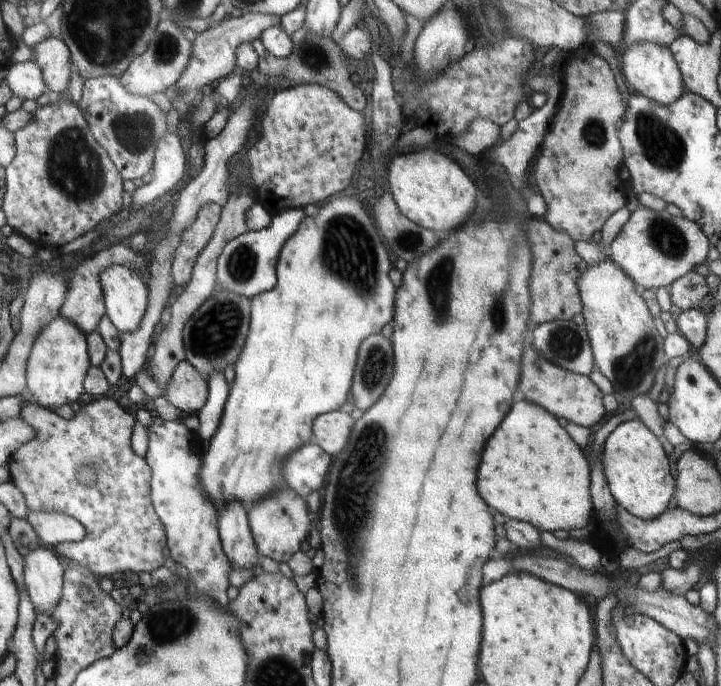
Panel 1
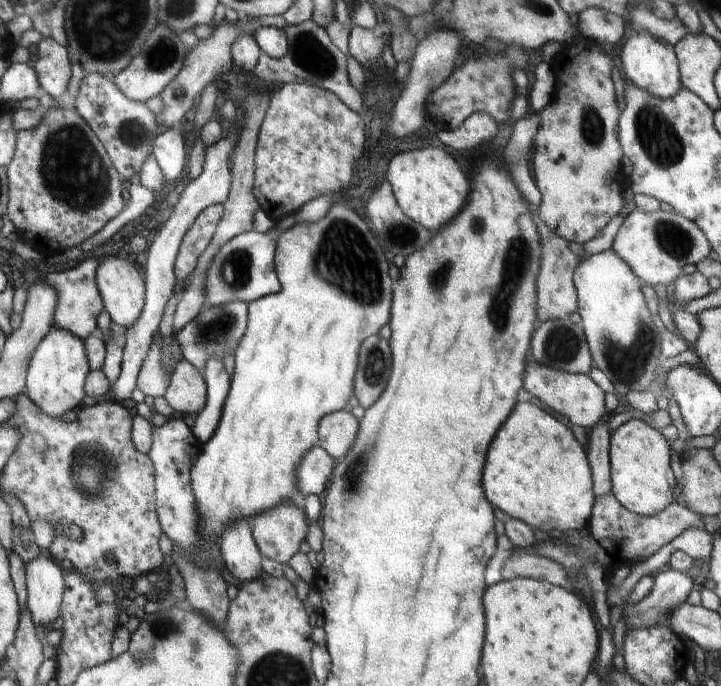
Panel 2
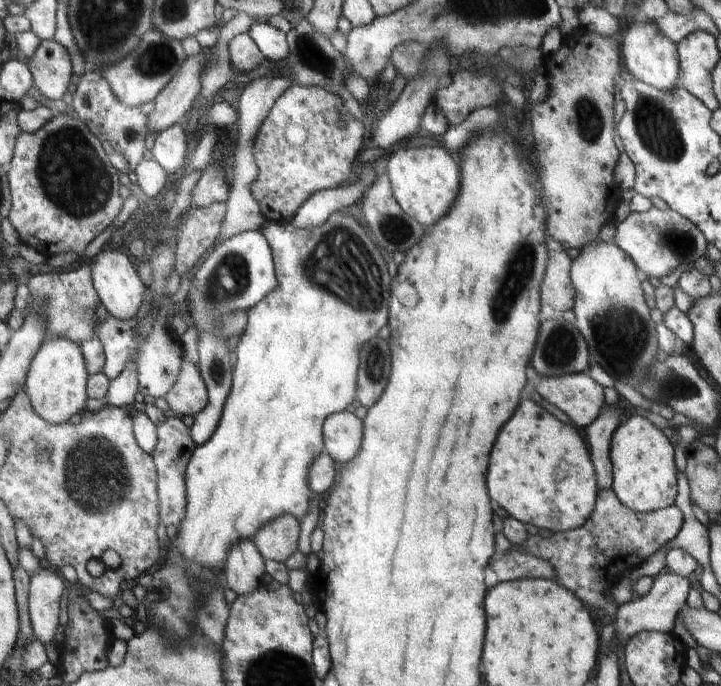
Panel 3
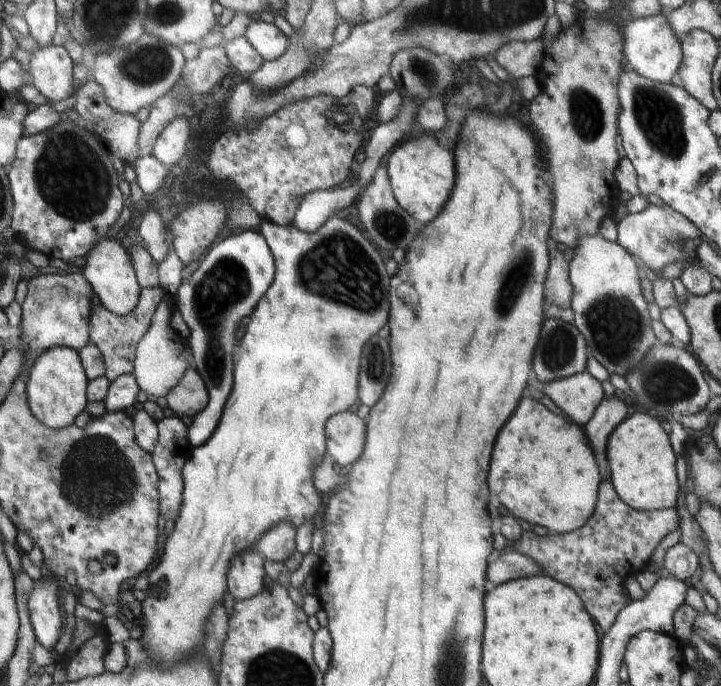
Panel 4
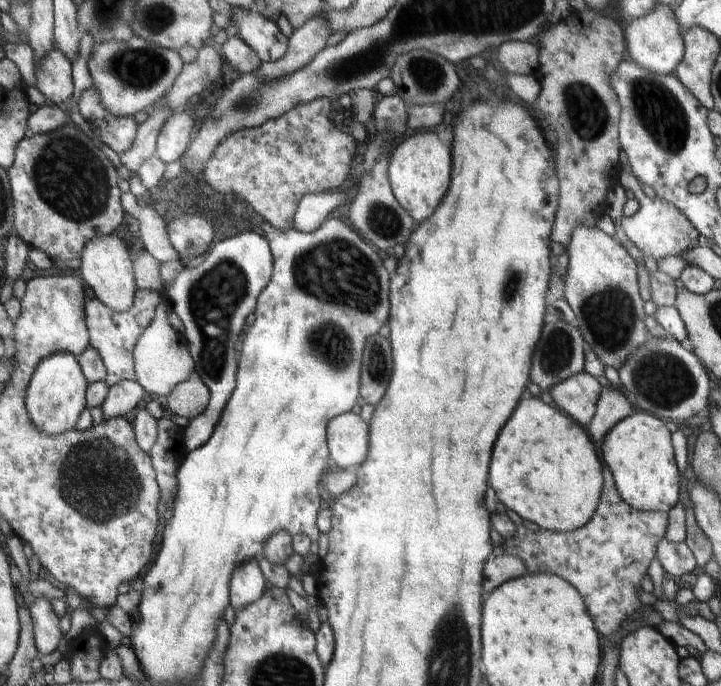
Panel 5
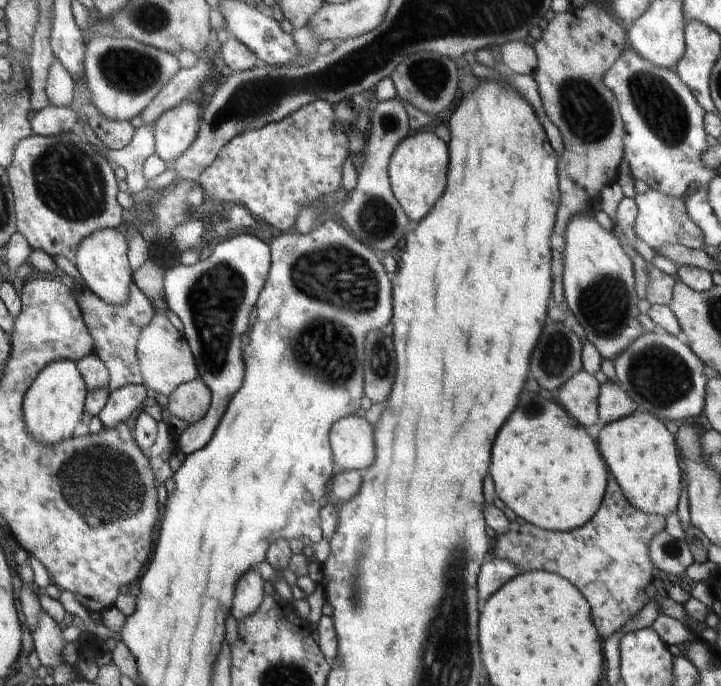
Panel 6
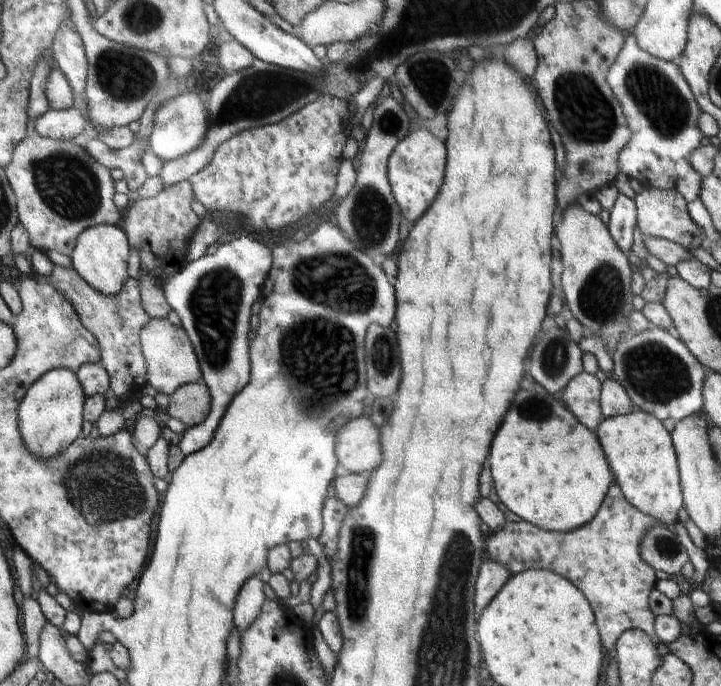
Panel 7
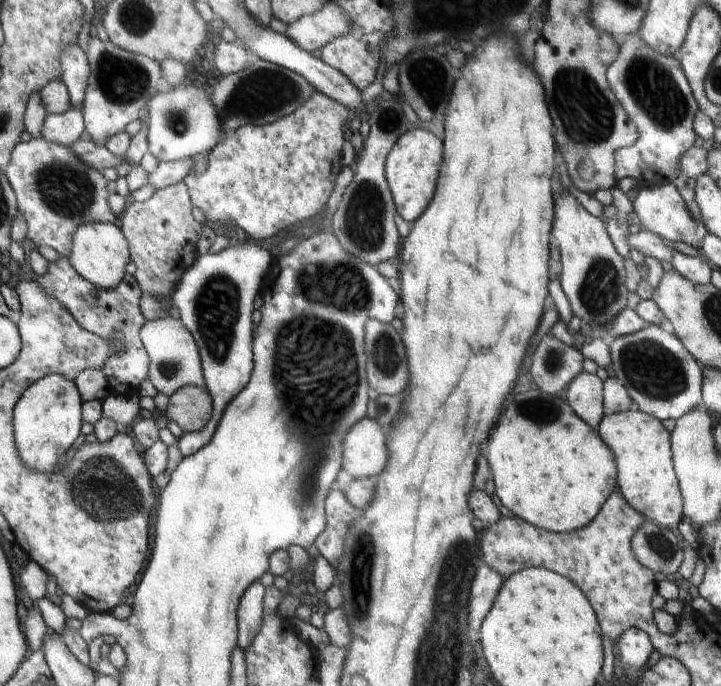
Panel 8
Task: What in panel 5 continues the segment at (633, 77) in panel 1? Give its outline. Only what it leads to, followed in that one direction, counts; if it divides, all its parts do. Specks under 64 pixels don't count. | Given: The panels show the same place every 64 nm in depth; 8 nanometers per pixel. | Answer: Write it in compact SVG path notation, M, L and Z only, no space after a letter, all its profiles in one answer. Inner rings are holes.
M657 2L656 8L640 18L631 19L626 28L626 50L634 64L656 76L670 76L675 73L685 56L684 31L676 18L675 7Z

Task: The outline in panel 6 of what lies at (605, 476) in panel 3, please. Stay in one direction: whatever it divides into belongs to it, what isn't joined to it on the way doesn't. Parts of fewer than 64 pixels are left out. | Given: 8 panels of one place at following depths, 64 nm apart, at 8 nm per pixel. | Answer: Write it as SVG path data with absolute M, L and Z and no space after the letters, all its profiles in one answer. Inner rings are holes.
M607 381L602 384L597 410L599 422L594 429L596 432L605 425L631 416L637 411L637 405L619 388L616 381Z

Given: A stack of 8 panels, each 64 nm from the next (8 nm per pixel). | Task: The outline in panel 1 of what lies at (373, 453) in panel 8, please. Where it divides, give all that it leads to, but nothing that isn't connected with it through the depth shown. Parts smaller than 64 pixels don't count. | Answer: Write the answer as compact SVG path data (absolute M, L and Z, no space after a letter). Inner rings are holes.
M342 410L322 414L313 422L313 440L326 455L337 454L348 441L355 420Z

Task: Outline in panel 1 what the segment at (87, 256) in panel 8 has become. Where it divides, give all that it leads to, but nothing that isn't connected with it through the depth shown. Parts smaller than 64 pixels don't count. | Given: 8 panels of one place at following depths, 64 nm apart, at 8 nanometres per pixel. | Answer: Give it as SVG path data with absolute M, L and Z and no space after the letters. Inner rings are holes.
M115 265L103 275L107 301L107 316L110 316L118 333L136 333L142 326L149 305L148 290L138 273L127 267Z

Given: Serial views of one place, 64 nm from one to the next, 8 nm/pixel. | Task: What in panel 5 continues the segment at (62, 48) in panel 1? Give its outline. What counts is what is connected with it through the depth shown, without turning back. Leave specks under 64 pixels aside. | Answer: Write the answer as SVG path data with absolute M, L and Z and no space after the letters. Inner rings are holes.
M57 48L42 62L40 70L36 71L37 88L47 97L49 104L64 104L74 96L74 66L72 60Z

